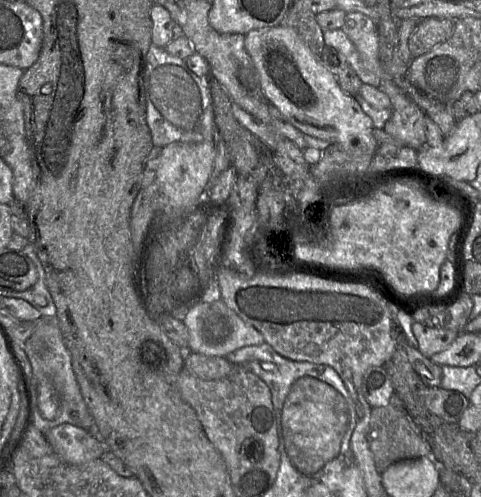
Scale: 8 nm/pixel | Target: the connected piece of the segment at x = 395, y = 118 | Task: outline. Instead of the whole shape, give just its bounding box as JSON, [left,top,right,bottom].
[383,102,426,150]

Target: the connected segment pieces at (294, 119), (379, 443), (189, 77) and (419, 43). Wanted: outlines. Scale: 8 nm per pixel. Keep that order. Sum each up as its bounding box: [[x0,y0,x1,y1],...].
[[245,25,375,154],[367,393,432,474],[142,44,214,146],[409,18,454,58]]

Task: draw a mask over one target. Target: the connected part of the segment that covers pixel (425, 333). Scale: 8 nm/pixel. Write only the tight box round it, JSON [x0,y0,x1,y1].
[412,322,458,358]

